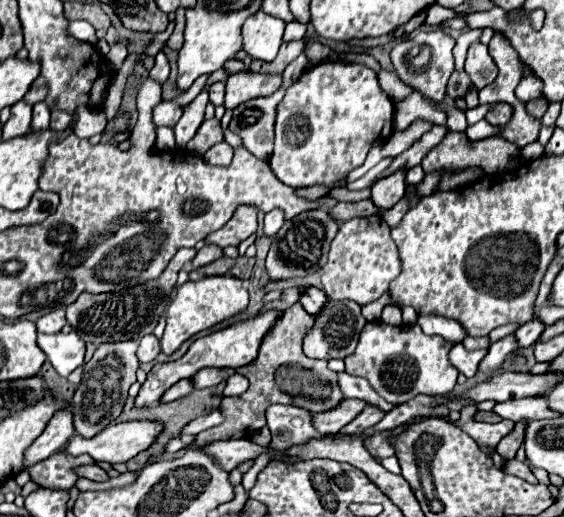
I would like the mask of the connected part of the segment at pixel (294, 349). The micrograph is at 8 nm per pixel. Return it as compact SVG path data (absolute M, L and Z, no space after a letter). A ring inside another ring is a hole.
M297 302L293 304L277 322L275 326L267 332L259 354L261 358L255 364L243 366L249 367L249 388L245 394L241 396L225 396L219 412L223 416L223 424L219 428L209 428L201 434L195 436L193 444L189 448L183 448L175 454L163 454L163 456L153 456L149 458L149 462L157 462L157 460L167 460L167 458L179 458L183 456L187 450L193 448L201 448L205 444L211 444L215 440L229 440L229 438L249 438L253 432L257 432L261 426L265 426L265 410L271 404L295 404L295 406L303 406L311 412L323 412L329 408L335 408L341 400L343 394L339 390L337 384L337 374L331 372L327 368L325 360L313 360L307 358L301 350L301 340L303 340L303 332L307 332L307 326L313 324L313 316L309 316L303 306ZM323 394L327 394L327 398L323 398Z

